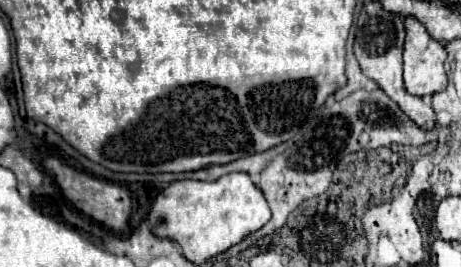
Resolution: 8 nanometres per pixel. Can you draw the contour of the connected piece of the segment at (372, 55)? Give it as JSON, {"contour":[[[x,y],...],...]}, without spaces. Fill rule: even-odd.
{"contour":[[[367,17],[355,31],[355,57],[361,65],[361,71],[373,79],[391,101],[395,101],[401,111],[413,121],[417,123],[419,129],[429,131],[435,127],[435,111],[431,107],[425,105],[425,101],[421,97],[409,95],[403,87],[403,39],[405,39],[405,29],[403,29],[403,17]]]}

